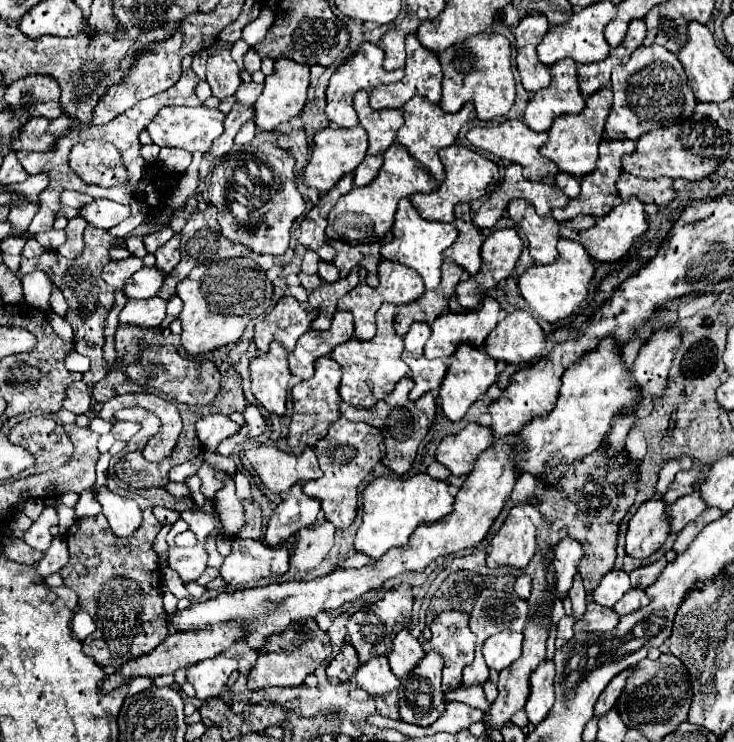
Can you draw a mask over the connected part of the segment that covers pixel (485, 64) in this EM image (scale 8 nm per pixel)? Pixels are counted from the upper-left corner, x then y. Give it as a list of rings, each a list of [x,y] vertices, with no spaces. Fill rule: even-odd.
[[[493,31],[471,35],[461,47],[449,47],[437,57],[443,71],[439,107],[445,113],[457,113],[467,101],[475,103],[475,113],[481,121],[491,121],[509,113],[515,101],[515,79],[511,73],[511,45],[507,37]]]

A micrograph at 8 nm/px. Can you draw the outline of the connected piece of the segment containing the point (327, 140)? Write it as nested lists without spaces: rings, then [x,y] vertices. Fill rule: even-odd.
[[[361,125],[353,127],[353,129],[341,129],[341,127],[327,127],[315,133],[313,137],[313,153],[311,153],[311,161],[305,167],[303,175],[305,175],[305,183],[309,187],[315,187],[317,191],[325,193],[329,191],[343,175],[353,173],[359,163],[363,161],[367,151],[367,135],[365,129]]]

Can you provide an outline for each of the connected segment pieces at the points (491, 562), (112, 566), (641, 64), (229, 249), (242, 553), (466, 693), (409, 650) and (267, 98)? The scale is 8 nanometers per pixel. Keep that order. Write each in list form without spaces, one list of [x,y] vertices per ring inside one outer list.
[[[521,505],[511,507],[505,523],[491,539],[491,553],[487,555],[487,567],[517,567],[529,565],[535,555],[535,525],[525,515]]]
[[[139,497],[143,507],[141,527],[127,539],[117,539],[109,531],[103,515],[79,519],[67,533],[69,563],[61,569],[61,577],[69,589],[79,595],[79,607],[87,611],[97,629],[83,641],[83,651],[101,667],[121,667],[129,659],[137,659],[153,651],[167,637],[165,609],[161,593],[161,571],[153,551],[155,535],[161,523],[151,513],[151,503]]]
[[[641,45],[633,51],[627,63],[613,69],[613,107],[605,121],[605,133],[611,139],[633,139],[637,141],[643,133],[671,127],[689,119],[695,111],[697,99],[687,83],[687,75],[677,55],[659,45]]]
[[[209,205],[205,211],[193,213],[193,215],[187,219],[187,225],[185,225],[185,229],[183,229],[183,233],[181,233],[181,261],[177,263],[177,267],[175,267],[169,275],[165,275],[165,283],[163,283],[163,287],[159,289],[159,293],[157,293],[161,299],[169,301],[169,297],[175,295],[177,283],[183,281],[183,279],[189,275],[189,271],[191,271],[193,267],[197,267],[199,263],[215,263],[215,261],[223,261],[223,259],[229,259],[229,257],[247,257],[247,255],[251,255],[251,251],[249,251],[247,247],[223,239],[221,231],[219,231],[217,213],[215,213],[215,211],[217,211],[217,209],[215,209],[213,205]]]
[[[235,539],[233,551],[225,557],[219,575],[229,585],[245,585],[257,579],[283,575],[289,569],[285,547],[267,547],[255,539]]]
[[[473,686],[469,688],[459,688],[459,689],[449,689],[445,694],[445,701],[452,702],[462,702],[472,707],[481,709],[483,712],[488,711],[491,703],[489,703],[480,686]]]
[[[401,629],[393,639],[393,649],[389,653],[391,671],[397,677],[403,677],[419,663],[423,655],[425,655],[425,649],[421,647],[421,643],[409,633],[409,629]]]
[[[277,59],[275,71],[271,75],[267,75],[265,89],[255,103],[257,127],[263,131],[273,131],[273,129],[277,129],[279,123],[289,121],[291,117],[299,115],[307,103],[307,89],[309,89],[309,67],[305,67],[303,63],[293,63],[289,59]]]

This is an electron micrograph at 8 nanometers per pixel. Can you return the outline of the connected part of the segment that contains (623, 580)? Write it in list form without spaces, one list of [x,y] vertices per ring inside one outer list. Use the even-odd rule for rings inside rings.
[[[609,571],[601,583],[593,589],[591,597],[595,603],[603,605],[603,607],[613,607],[623,595],[625,591],[629,591],[631,585],[629,585],[629,575],[625,571]]]

